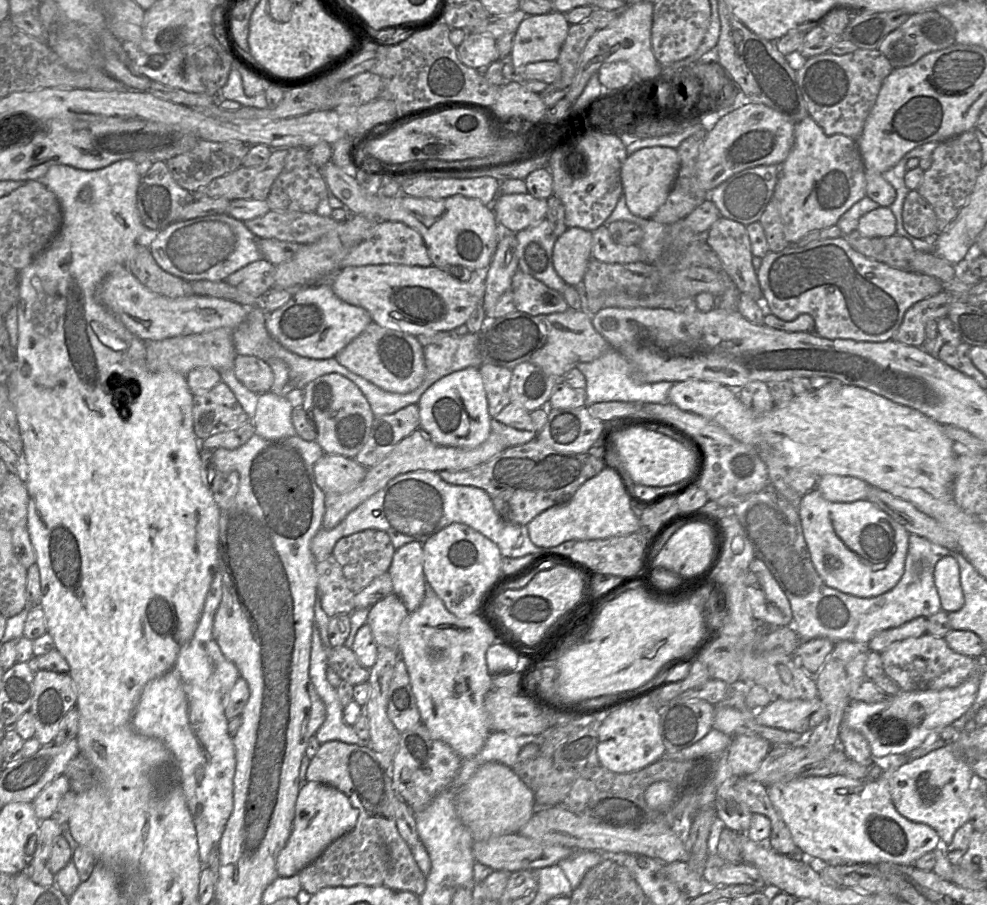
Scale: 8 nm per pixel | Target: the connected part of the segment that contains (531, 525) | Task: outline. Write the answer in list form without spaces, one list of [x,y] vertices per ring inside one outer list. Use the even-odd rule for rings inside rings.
[[[612,464],[582,484],[567,501],[531,520],[527,525],[529,538],[538,547],[550,548],[569,540],[605,539],[638,532],[640,519],[632,509],[632,502],[637,505],[638,499],[628,492],[622,475]]]

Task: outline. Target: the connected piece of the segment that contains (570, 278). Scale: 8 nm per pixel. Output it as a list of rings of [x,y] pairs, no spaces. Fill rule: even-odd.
[[[570,227],[557,237],[553,248],[553,266],[558,275],[571,286],[580,286],[592,251],[592,232]]]

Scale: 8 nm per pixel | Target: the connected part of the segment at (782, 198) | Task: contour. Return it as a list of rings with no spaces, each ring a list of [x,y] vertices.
[[[810,116],[795,123],[794,143],[780,166],[773,194],[790,245],[813,230],[836,225],[847,210],[863,199],[866,196],[865,171],[856,140],[841,134],[825,134]]]

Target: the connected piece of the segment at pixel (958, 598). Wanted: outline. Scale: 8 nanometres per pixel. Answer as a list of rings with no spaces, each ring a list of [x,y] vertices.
[[[945,557],[936,563],[934,582],[942,611],[955,612],[962,608],[964,595],[960,585],[958,563],[954,558]]]

